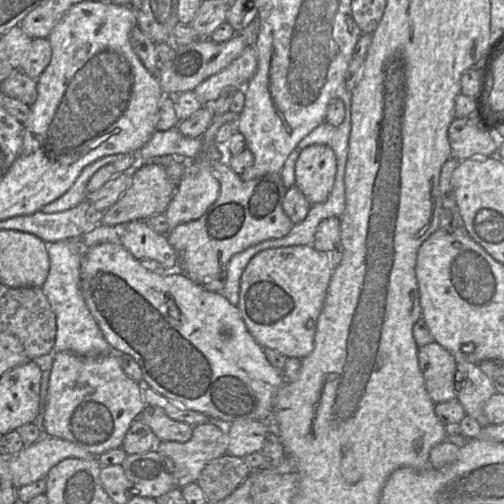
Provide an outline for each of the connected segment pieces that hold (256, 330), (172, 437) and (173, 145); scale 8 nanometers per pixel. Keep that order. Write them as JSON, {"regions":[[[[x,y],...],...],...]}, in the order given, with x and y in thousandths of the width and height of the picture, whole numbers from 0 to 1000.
{"regions":[[[[621,486],[534,492],[502,508],[476,554],[470,609],[508,679],[565,708],[613,704],[661,536],[649,504]]],[[[292,804],[278,829],[300,849],[315,875],[373,877],[383,863],[383,847],[361,835],[339,831],[315,806]]],[[[353,252],[331,260],[308,260],[296,280],[276,298],[286,317],[329,308],[363,308],[385,315],[401,300],[401,274],[379,274],[359,266]]]]}

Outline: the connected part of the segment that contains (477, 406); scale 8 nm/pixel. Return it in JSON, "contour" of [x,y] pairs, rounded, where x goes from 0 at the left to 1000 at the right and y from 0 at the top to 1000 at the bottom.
{"contour":[[[909,718],[903,740],[903,774],[907,794],[925,823],[944,831],[954,843],[966,845],[958,821],[964,796],[984,780],[978,758],[950,730],[948,722]]]}

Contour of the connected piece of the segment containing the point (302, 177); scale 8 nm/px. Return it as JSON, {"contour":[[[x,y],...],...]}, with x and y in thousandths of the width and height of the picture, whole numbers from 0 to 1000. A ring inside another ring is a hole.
{"contour":[[[621,286],[595,300],[585,327],[585,369],[617,405],[649,397],[667,353],[669,312],[647,286]]]}

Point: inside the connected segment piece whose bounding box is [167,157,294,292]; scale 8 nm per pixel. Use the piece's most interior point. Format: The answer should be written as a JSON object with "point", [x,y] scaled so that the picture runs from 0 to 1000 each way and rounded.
{"point":[486,423]}

